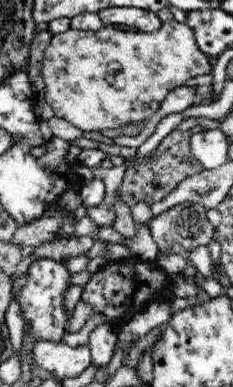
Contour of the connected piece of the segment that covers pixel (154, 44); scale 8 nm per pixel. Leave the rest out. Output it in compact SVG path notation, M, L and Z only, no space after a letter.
M175 19L170 23L163 23L161 29L157 29L157 32L153 31L153 33L135 32L129 29L110 26L99 29L99 31L82 31L68 27L64 33L53 34L53 39L51 39L49 47L44 51L42 77L46 86L43 89L43 97L51 105L55 116L66 119L71 125L83 130L83 132L115 129L117 127L125 127L128 123L138 125L138 123L143 123L143 121L147 122L149 117L159 109L161 102L167 97L169 91L173 91L175 87L185 85L185 82L193 77L210 73L211 65L209 64L208 58L203 54L203 51L197 48L197 41L195 40L193 30L185 23Z

